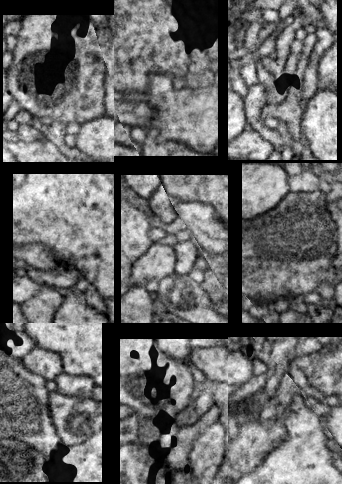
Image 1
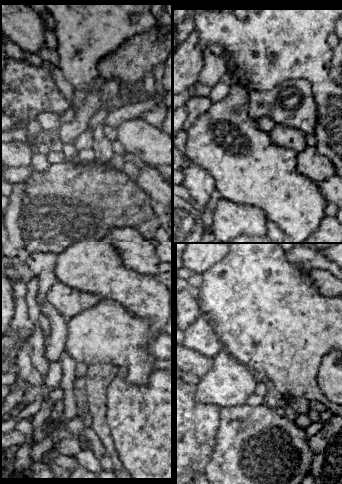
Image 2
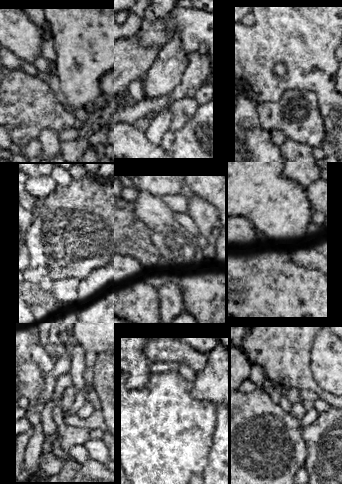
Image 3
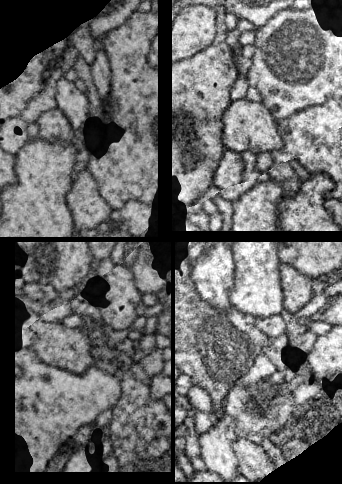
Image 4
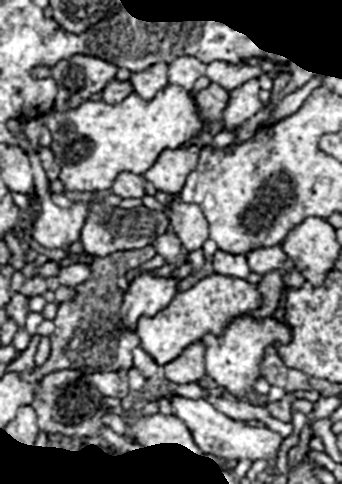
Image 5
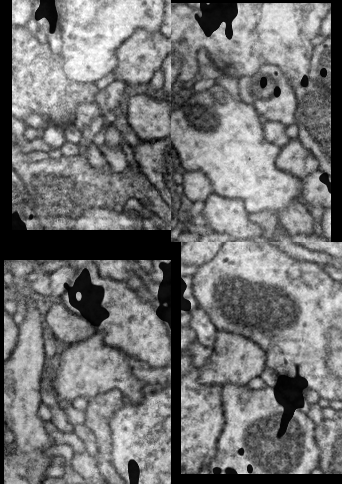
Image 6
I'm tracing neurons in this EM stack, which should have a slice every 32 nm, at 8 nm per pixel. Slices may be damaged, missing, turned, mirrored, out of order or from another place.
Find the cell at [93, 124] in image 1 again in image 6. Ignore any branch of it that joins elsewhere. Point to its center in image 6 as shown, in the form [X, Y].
[235, 359]

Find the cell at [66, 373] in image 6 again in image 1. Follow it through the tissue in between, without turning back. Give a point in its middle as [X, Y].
[199, 117]

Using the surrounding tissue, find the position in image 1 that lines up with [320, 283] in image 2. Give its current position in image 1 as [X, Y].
[42, 254]

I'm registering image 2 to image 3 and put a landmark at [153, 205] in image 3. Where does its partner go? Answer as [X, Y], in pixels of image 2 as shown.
[153, 175]

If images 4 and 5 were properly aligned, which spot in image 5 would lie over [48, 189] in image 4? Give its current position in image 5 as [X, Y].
[161, 130]

